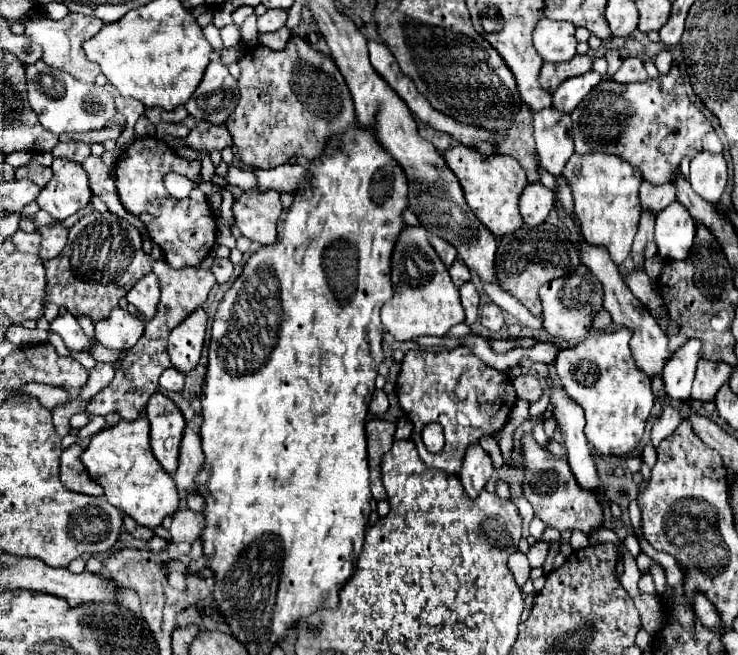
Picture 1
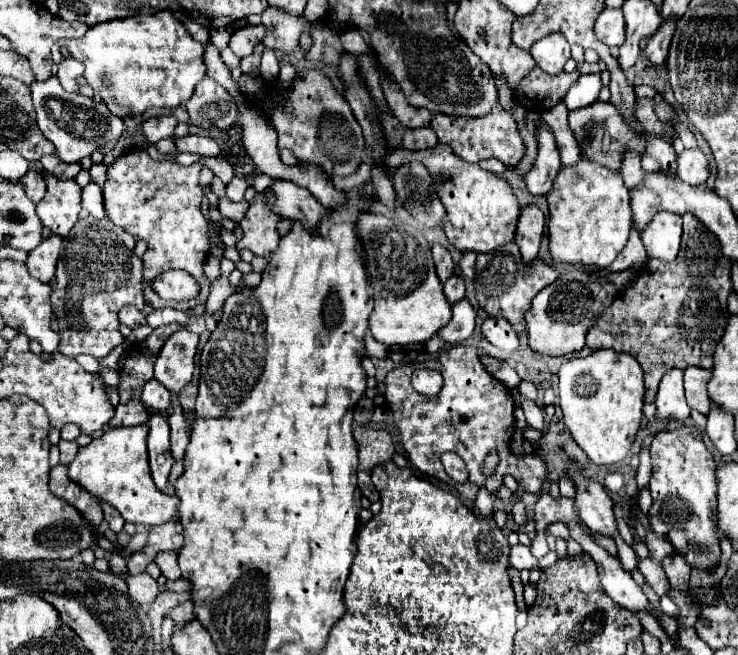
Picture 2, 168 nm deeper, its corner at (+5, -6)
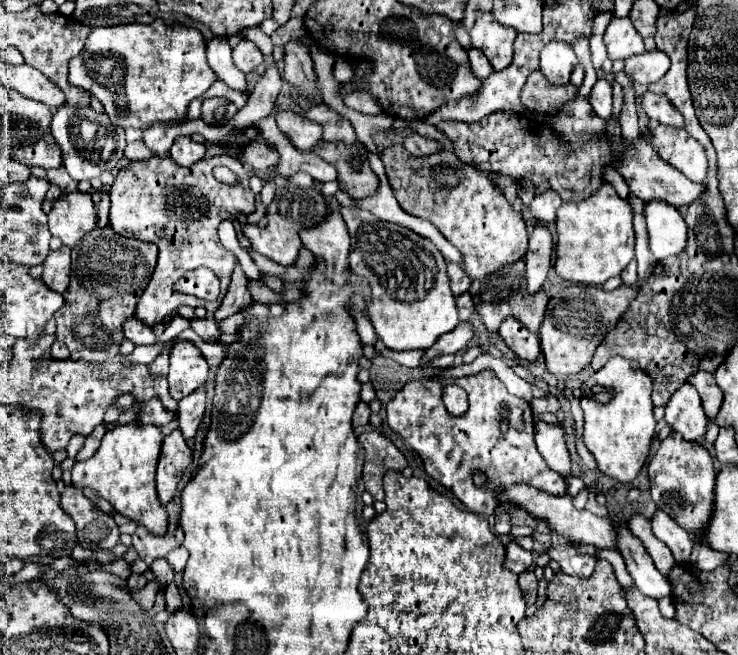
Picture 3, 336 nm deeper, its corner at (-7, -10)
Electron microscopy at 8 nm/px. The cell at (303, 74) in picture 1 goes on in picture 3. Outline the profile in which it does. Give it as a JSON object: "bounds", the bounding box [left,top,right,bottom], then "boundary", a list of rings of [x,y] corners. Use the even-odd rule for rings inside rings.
{"bounds":[314,142,378,198],"boundary":[[[330,142],[328,146],[316,146],[314,154],[338,170],[338,184],[346,194],[364,198],[376,192],[378,178],[370,168],[368,150],[362,142]]]}

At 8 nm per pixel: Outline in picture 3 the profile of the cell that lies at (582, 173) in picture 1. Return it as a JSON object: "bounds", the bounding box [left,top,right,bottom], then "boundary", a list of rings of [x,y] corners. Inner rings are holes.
{"bounds":[554,180,634,286],"boundary":[[[606,180],[586,200],[562,202],[556,218],[558,248],[554,266],[558,276],[586,286],[602,286],[610,276],[618,276],[634,258],[632,218],[632,204],[620,198]]]}

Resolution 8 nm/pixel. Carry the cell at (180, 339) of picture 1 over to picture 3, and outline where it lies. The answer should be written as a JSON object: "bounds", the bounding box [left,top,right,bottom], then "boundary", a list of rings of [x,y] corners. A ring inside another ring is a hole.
{"bounds":[170,340,208,400],"boundary":[[[178,340],[170,352],[170,396],[182,400],[200,388],[208,378],[208,362],[202,352],[188,340]]]}

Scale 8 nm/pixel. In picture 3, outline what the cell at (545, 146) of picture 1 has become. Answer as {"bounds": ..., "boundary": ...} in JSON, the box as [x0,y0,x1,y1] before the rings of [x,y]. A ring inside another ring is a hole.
{"bounds":[530,188,562,222],"boundary":[[[550,188],[544,194],[534,196],[534,200],[530,204],[530,210],[532,210],[534,218],[538,218],[540,222],[554,222],[556,220],[556,210],[560,208],[560,204],[562,204],[560,194]]]}

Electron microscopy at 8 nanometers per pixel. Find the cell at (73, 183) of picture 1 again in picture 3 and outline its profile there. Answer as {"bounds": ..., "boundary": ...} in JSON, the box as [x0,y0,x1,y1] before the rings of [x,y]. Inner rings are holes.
{"bounds":[48,192,96,246],"boundary":[[[70,192],[62,194],[50,214],[48,224],[52,236],[58,236],[66,246],[74,244],[96,226],[96,208],[88,192]]]}

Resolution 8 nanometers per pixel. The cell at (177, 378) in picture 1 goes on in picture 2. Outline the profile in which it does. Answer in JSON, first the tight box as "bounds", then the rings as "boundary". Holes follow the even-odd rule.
{"bounds":[140,380,170,410],"boundary":[[[150,380],[142,388],[140,402],[146,410],[168,410],[170,408],[170,392],[158,380]]]}

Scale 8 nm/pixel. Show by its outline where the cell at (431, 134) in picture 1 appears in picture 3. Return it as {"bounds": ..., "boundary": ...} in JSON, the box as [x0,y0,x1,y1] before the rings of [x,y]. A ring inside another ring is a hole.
{"bounds":[404,134,444,156],"boundary":[[[410,134],[406,140],[404,140],[404,148],[412,154],[412,156],[430,156],[434,152],[442,152],[444,146],[434,140],[434,138],[426,138],[426,136],[420,136],[420,134]]]}

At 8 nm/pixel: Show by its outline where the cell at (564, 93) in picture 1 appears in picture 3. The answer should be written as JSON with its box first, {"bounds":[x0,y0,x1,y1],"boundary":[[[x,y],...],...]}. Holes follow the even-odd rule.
{"bounds":[588,78,612,120],"boundary":[[[598,78],[598,82],[594,84],[588,100],[590,100],[594,112],[602,120],[608,120],[610,118],[610,114],[612,114],[612,86],[610,86],[608,80]]]}

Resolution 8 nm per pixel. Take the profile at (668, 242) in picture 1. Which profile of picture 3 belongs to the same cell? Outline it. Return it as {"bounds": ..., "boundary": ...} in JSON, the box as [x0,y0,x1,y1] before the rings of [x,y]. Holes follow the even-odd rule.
{"bounds":[646,204,688,262],"boundary":[[[646,204],[646,224],[650,236],[650,252],[660,262],[670,256],[678,256],[688,244],[688,226],[684,216],[668,204]]]}

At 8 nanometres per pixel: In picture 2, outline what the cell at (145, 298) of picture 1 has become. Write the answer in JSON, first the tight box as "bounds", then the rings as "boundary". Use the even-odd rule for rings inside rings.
{"bounds":[118,308,146,328],"boundary":[[[122,308],[120,314],[118,314],[118,318],[120,318],[120,324],[126,324],[128,328],[136,328],[136,326],[146,324],[144,314],[138,312],[136,308]]]}

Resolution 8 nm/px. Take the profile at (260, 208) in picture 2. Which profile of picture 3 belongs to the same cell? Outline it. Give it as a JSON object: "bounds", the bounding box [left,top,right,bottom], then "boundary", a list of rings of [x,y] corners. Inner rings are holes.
{"bounds":[242,184,326,266],"boundary":[[[282,184],[276,190],[276,196],[274,196],[272,204],[268,206],[268,212],[266,212],[268,224],[266,224],[266,228],[260,228],[256,224],[246,224],[242,228],[242,232],[250,240],[250,244],[252,244],[252,248],[256,252],[276,260],[282,266],[288,266],[288,264],[296,262],[298,248],[302,246],[298,232],[304,226],[312,226],[312,224],[320,222],[324,212],[326,212],[326,200],[324,200],[324,196],[318,190],[314,190],[314,188],[304,190],[304,188],[298,188],[298,186],[292,186],[292,184],[290,186]]]}

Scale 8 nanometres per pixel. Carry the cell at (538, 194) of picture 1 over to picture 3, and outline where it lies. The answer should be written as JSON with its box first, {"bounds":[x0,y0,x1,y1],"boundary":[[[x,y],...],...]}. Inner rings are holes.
{"bounds":[524,224,552,294],"boundary":[[[536,224],[530,234],[528,252],[524,256],[528,292],[536,294],[542,288],[548,268],[550,268],[550,258],[552,258],[552,234],[546,226]]]}

